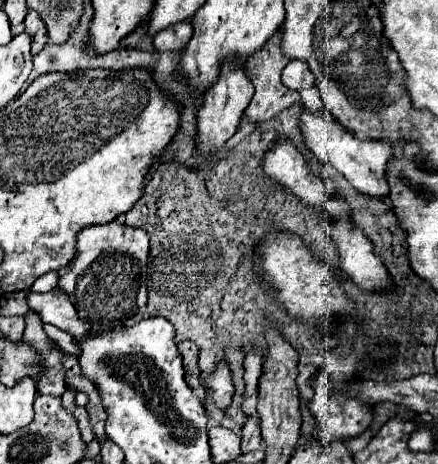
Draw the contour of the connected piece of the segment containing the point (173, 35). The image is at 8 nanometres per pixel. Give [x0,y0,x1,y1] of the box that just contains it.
[154,20,190,52]

